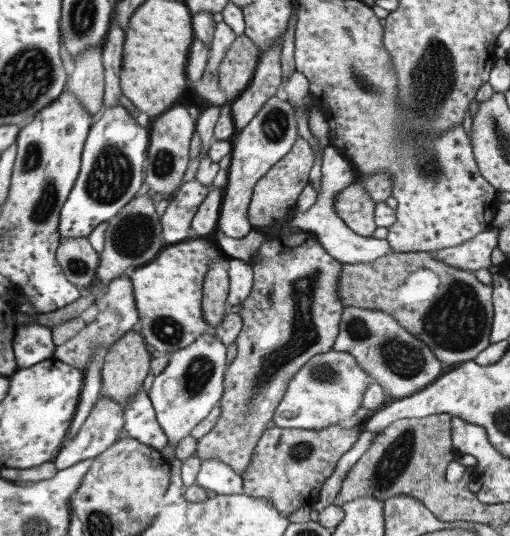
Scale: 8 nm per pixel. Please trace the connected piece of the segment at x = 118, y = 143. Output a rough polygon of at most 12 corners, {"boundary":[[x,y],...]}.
{"boundary":[[99,113],[59,234],[87,238],[143,187],[149,129]]}

